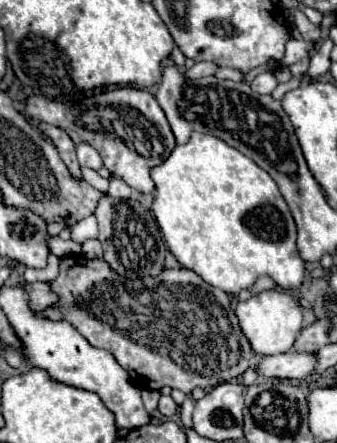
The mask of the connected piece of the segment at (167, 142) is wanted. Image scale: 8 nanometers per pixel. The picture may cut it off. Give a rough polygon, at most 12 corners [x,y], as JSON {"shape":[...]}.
{"shape":[[131,86],[71,104],[31,96],[49,122],[143,194],[175,148],[155,96]]}

